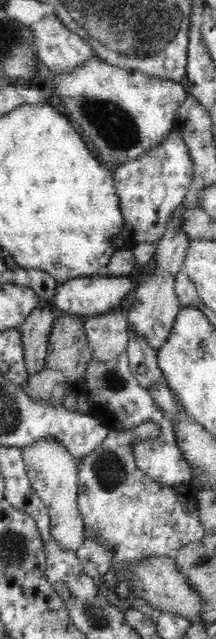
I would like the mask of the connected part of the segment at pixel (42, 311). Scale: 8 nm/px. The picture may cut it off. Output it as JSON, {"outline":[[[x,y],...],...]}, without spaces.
{"outline":[[[40,307],[33,310],[27,320],[19,326],[23,331],[28,376],[39,374],[47,366],[49,336],[56,318],[57,314],[53,314],[51,308]]]}

